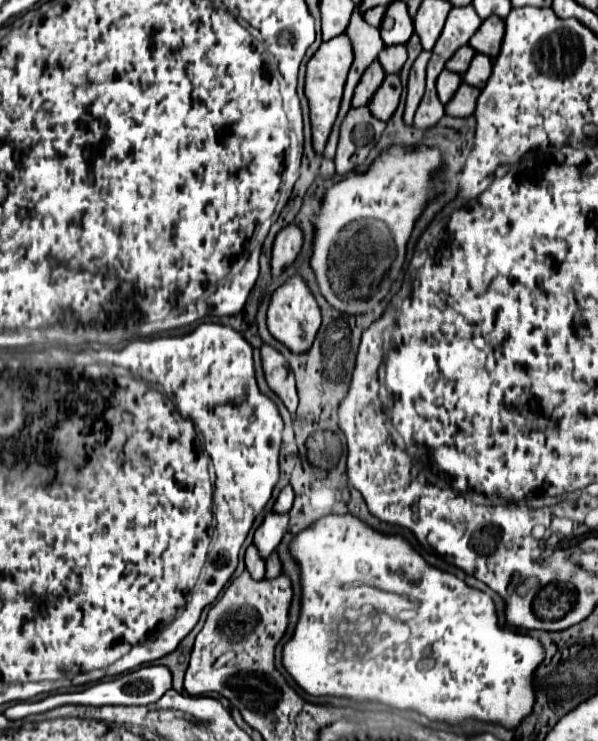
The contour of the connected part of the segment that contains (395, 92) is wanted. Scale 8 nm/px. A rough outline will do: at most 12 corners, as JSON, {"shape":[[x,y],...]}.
{"shape":[[386,74],[368,108],[384,122],[400,102],[400,76]]}

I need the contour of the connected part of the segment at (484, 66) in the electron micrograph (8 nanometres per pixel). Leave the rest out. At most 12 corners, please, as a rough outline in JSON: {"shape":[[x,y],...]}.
{"shape":[[476,54],[464,80],[484,88],[492,74],[492,60]]}

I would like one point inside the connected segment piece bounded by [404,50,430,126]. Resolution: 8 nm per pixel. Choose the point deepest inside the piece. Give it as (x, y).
(418, 73)

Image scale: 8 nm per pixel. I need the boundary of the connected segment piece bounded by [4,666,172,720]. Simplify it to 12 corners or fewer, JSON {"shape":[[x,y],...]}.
{"shape":[[142,666],[80,692],[6,708],[18,720],[62,704],[138,706],[172,688],[166,666]]}

